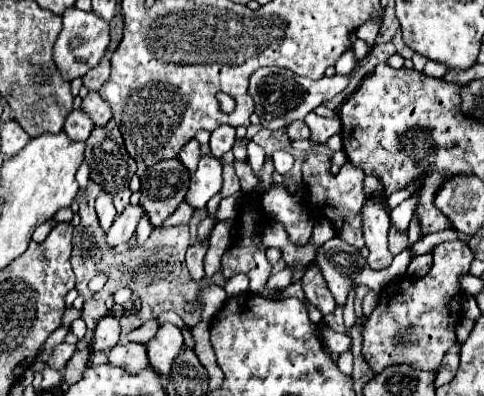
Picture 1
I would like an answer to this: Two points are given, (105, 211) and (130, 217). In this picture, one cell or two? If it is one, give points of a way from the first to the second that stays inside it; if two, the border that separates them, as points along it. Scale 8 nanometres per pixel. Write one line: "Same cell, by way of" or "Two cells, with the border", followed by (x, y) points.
Two cells, with the border (106, 234), (107, 231), (109, 231), (109, 229), (111, 228), (111, 225), (113, 225), (113, 223), (115, 222), (116, 214)

